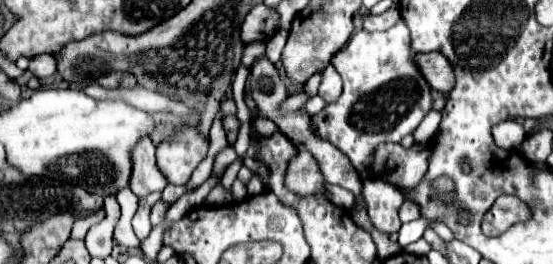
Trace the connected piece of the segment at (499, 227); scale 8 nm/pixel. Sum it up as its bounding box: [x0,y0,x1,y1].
[481,196,529,236]

